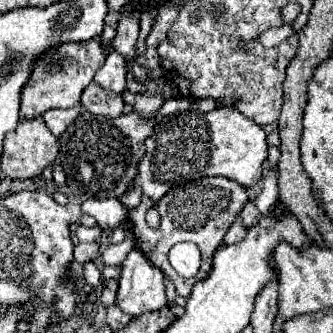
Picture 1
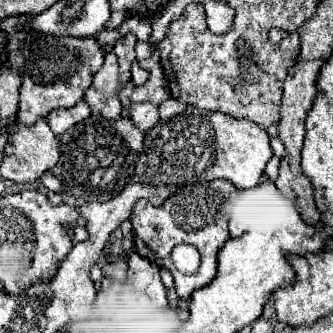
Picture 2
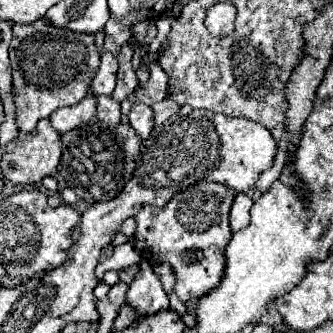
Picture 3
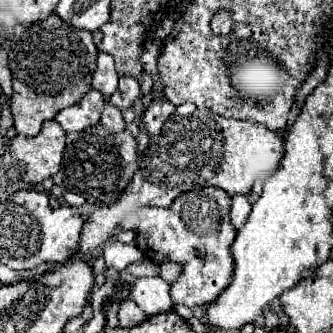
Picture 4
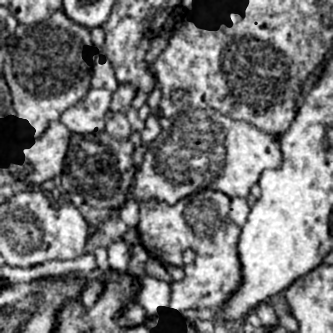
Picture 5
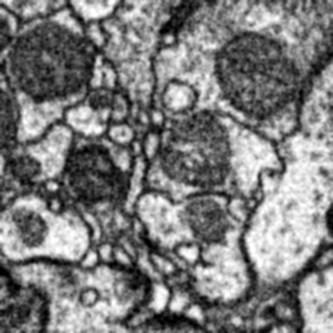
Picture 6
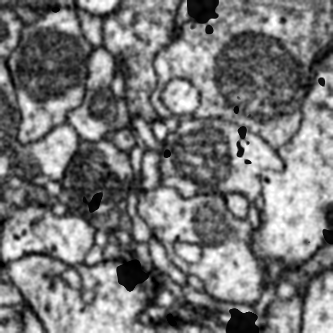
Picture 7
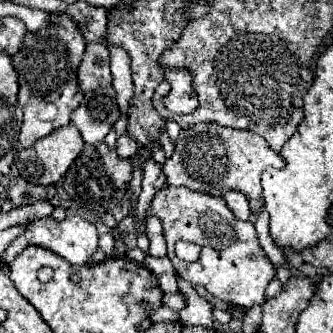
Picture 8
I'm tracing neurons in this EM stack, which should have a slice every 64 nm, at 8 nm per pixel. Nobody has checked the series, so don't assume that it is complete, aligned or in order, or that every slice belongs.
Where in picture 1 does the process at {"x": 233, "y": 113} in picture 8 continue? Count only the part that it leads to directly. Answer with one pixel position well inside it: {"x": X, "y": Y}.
{"x": 204, "y": 58}

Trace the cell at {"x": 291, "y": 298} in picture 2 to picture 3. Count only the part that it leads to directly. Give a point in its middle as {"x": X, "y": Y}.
{"x": 330, "y": 292}

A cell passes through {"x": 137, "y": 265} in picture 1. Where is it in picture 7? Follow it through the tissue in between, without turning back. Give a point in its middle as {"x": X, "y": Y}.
{"x": 164, "y": 298}

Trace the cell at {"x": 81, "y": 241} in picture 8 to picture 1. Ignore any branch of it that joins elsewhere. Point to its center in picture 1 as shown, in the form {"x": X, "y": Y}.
{"x": 24, "y": 243}

